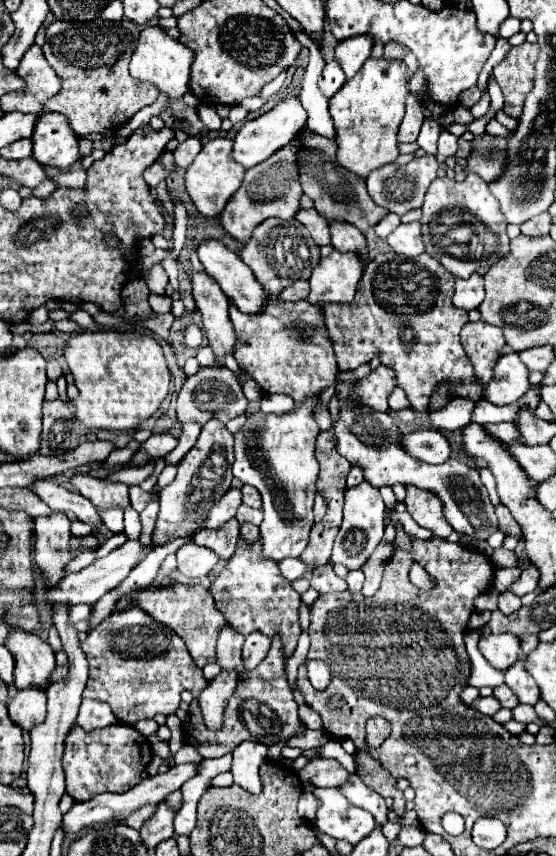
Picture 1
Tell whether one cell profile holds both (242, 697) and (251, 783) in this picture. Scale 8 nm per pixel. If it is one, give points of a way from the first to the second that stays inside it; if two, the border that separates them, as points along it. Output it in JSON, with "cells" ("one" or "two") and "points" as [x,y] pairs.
{"cells":"two","points":[[232,753],[232,751],[241,742],[244,742],[245,740],[260,742],[261,744],[265,744],[265,746],[268,747]]}

